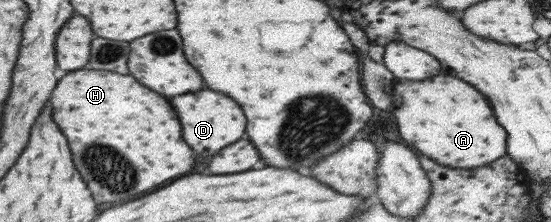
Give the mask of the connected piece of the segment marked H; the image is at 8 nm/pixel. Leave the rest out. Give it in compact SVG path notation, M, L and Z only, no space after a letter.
M107 70L69 72L55 84L49 104L51 120L65 136L71 150L71 162L91 190L95 204L125 204L137 200L139 194L157 190L157 186L187 174L193 166L193 152L185 142L181 142L181 126L177 116L171 112L169 102L135 82L131 76L121 76Z

